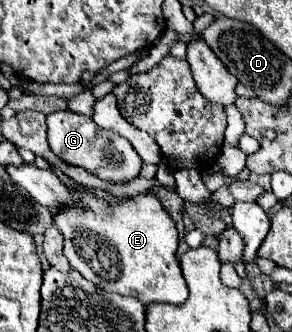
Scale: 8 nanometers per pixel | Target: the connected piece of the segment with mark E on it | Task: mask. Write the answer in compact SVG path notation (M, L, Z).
M70 187L90 211L86 215L78 215L78 211L56 211L54 213L54 227L62 231L64 235L64 255L68 263L88 281L92 281L96 287L120 295L130 295L136 297L138 301L146 303L172 303L180 305L188 297L186 281L182 277L178 259L176 259L176 249L178 249L178 229L176 221L168 215L164 205L154 193L138 193L134 197L126 197L118 203L108 203L100 199L94 191L80 191Z

